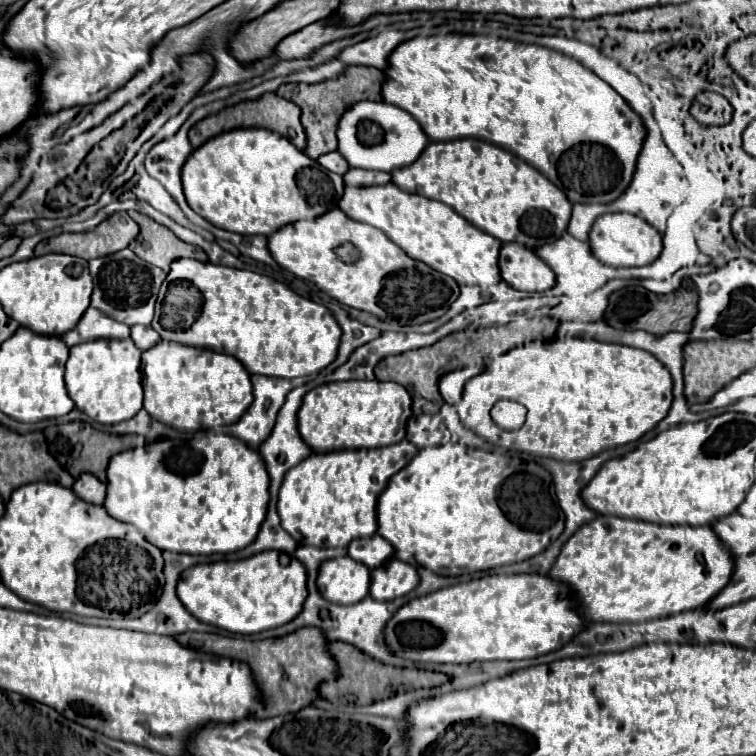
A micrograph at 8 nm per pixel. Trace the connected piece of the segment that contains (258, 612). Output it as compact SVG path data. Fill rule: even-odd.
M269 550L245 560L191 566L181 574L177 594L201 622L237 634L259 634L291 622L303 610L307 570L293 554Z

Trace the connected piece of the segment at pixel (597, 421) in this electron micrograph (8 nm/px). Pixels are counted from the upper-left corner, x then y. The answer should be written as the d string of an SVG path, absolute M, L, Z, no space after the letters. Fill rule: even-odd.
M585 338L529 342L495 358L479 376L491 382L483 388L483 408L465 412L461 404L461 422L491 444L565 462L639 440L667 416L673 400L673 378L653 354ZM499 400L525 404L529 414L523 428L507 432L491 420L489 410Z

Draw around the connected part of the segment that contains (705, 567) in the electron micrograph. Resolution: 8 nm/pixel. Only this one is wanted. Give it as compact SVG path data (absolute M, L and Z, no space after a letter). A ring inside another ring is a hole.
M599 516L565 542L549 576L575 588L581 612L593 622L641 622L707 606L731 580L735 558L711 526L661 526L631 518Z

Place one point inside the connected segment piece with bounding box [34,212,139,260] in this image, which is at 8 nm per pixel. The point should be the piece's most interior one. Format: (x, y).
(116, 232)

